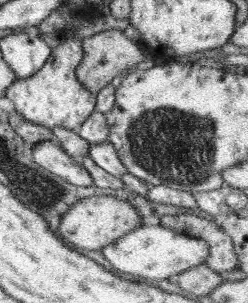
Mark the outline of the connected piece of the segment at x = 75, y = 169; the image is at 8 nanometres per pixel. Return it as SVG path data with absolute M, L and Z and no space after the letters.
M44 140L32 148L30 160L56 177L70 184L87 187L93 185L92 176L79 160L72 159L56 140Z

